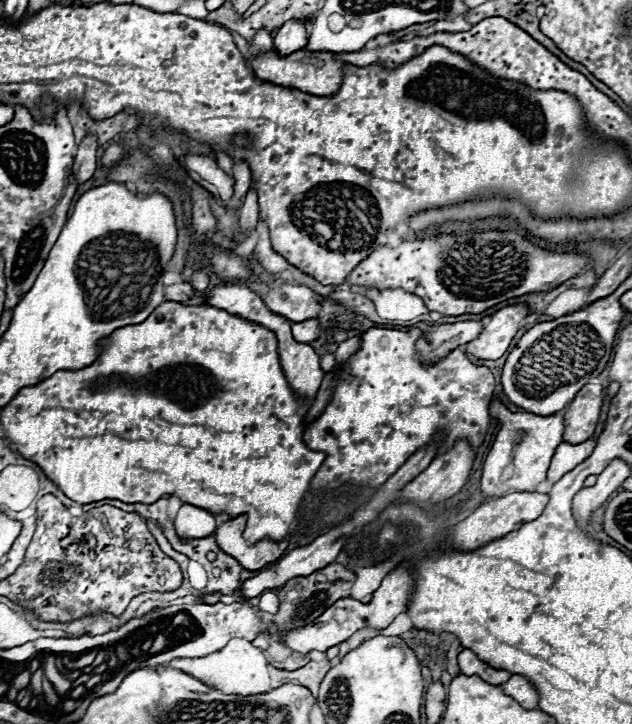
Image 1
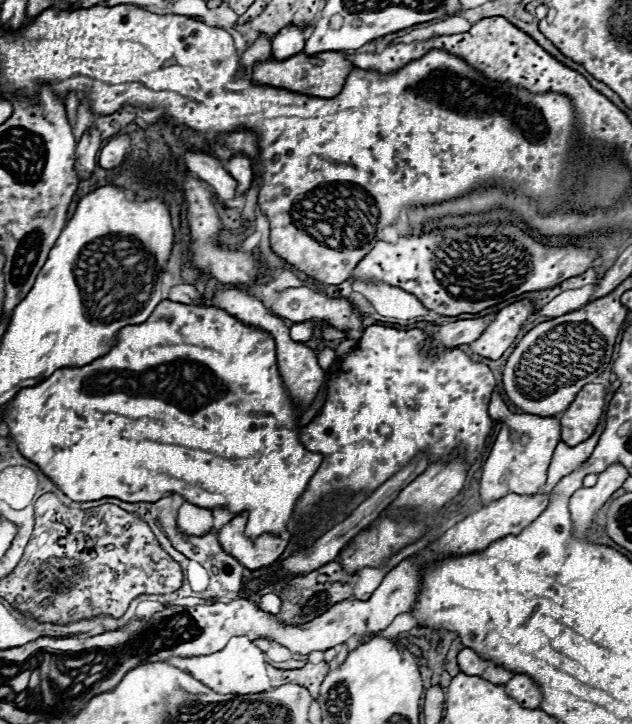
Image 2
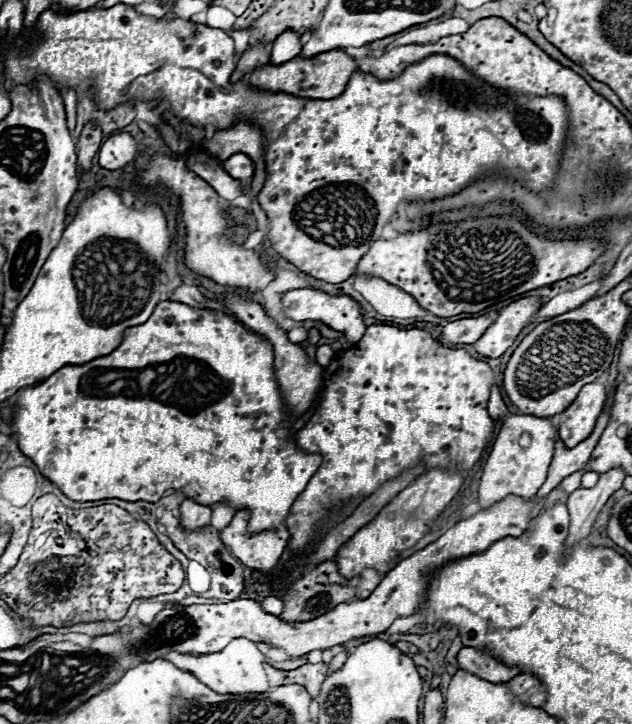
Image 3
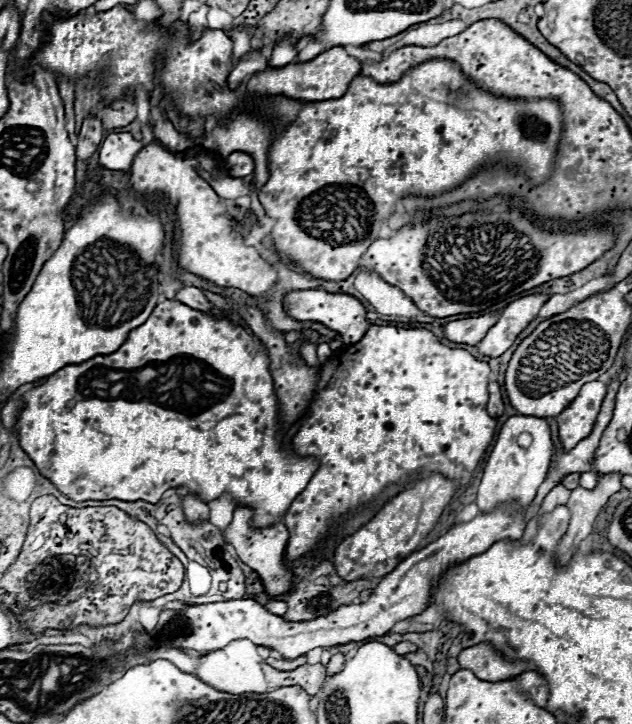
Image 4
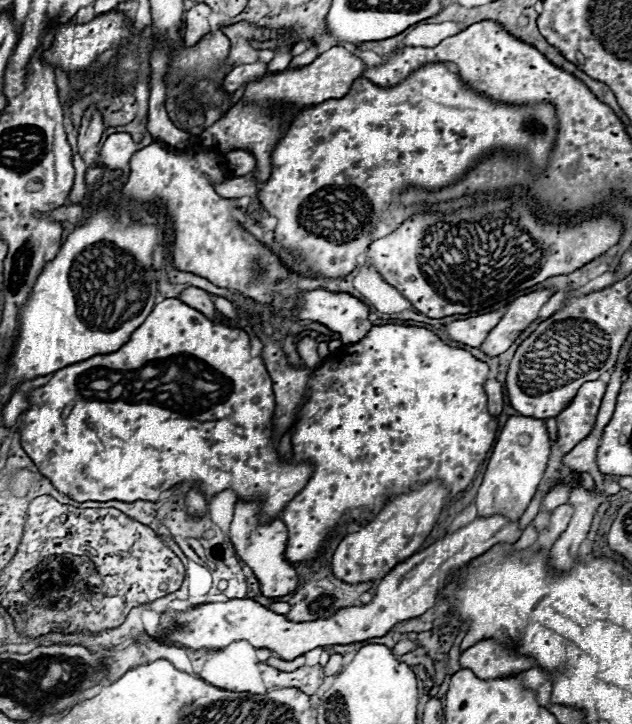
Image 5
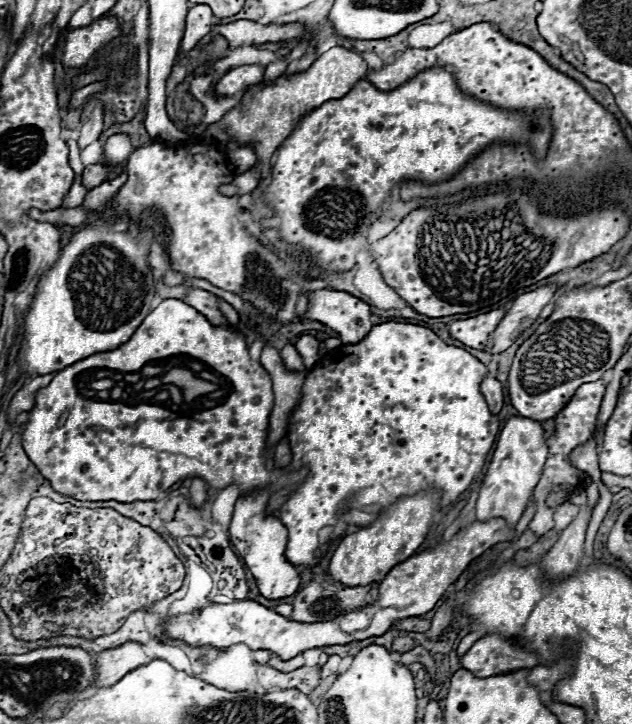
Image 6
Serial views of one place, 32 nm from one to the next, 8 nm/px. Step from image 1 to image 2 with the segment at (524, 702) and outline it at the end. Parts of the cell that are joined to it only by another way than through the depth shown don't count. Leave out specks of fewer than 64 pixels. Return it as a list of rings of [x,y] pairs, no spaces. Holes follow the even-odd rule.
[[[516,674],[512,676],[512,680],[508,680],[504,684],[506,692],[518,700],[524,708],[538,708],[540,706],[540,700],[542,700],[542,694],[540,694],[540,688],[536,686],[534,680],[530,680],[528,676],[524,674]]]

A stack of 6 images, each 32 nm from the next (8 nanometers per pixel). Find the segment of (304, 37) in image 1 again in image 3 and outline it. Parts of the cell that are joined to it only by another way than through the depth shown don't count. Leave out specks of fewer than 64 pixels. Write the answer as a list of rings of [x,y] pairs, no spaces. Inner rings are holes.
[[[284,30],[272,44],[272,64],[282,64],[284,60],[292,60],[292,56],[298,56],[302,52],[300,34],[296,30]]]

